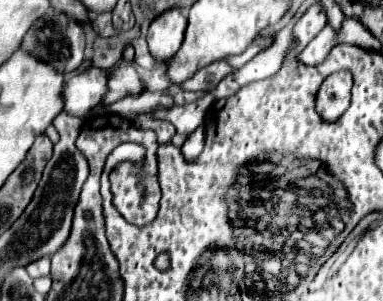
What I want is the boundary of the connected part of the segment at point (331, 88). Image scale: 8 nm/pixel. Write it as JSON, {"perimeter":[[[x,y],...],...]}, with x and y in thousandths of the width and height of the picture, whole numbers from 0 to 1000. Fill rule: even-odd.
{"perimeter":[[[885,236],[854,256],[828,309],[828,375],[849,402],[875,402],[903,369],[914,349],[919,282],[911,236]]]}

